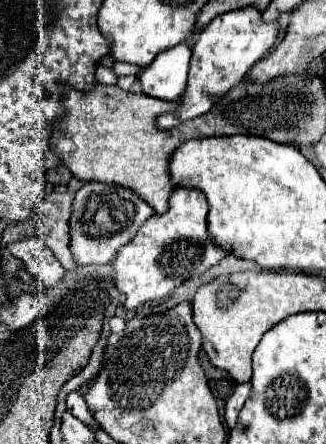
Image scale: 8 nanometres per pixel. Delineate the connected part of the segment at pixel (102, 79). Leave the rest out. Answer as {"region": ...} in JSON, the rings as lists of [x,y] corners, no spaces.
{"region":[[[97,67],[97,81],[103,85],[115,85],[117,83],[117,75],[113,73],[113,69],[109,67]]]}

